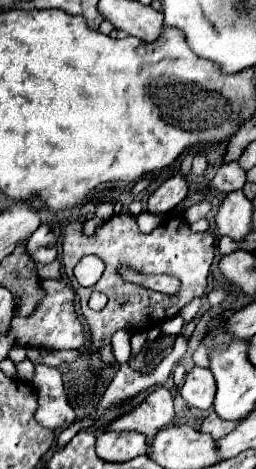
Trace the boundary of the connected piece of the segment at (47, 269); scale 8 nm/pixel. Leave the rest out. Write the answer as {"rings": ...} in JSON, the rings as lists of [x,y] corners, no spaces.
{"rings":[[[54,260],[52,264],[40,264],[40,262],[36,262],[36,266],[38,266],[38,276],[42,280],[48,280],[48,278],[60,280],[62,278],[60,276],[60,262],[58,260]]]}

